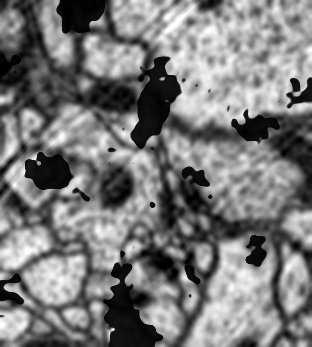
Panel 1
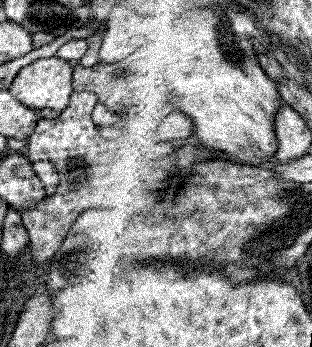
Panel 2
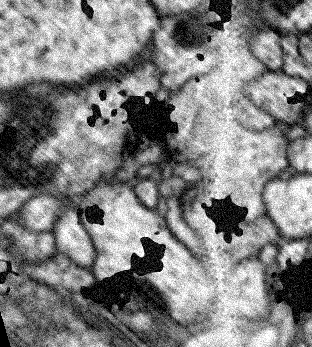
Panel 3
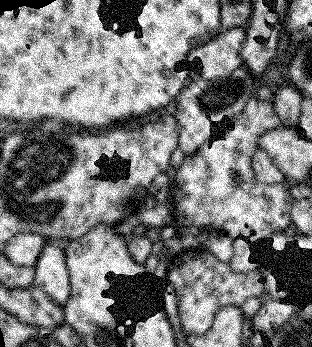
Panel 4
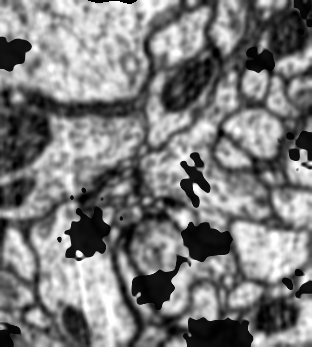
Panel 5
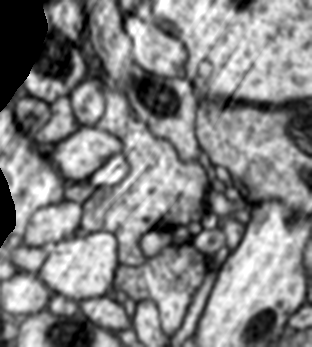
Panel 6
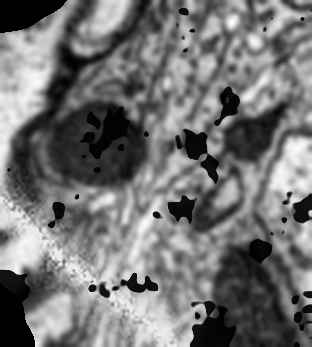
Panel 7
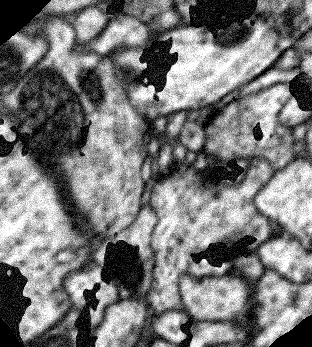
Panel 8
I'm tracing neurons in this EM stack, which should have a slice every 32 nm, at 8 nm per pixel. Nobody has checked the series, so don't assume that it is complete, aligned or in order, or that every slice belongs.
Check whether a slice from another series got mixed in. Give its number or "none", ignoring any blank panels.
7

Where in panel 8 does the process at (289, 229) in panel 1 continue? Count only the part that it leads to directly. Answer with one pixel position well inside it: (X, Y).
(88, 23)

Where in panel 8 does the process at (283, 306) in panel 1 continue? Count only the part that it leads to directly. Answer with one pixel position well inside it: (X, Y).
(125, 29)

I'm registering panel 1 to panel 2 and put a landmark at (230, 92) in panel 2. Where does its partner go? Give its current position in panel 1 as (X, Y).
(245, 309)

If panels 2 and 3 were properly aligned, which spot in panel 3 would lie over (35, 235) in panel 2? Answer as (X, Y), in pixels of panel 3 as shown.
(247, 57)

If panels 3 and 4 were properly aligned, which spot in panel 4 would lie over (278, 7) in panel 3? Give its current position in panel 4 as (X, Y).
(308, 68)

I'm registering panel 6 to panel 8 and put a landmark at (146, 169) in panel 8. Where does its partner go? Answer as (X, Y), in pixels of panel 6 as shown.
(224, 176)

